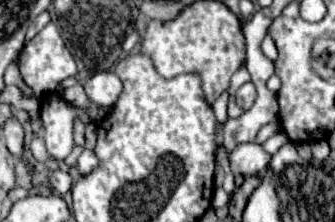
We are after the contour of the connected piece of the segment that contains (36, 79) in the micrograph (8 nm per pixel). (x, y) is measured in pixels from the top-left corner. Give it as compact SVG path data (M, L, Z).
M49 22L35 38L31 38L23 46L23 50L19 52L19 58L17 58L17 66L21 70L21 76L23 76L25 84L33 88L33 92L35 92L37 98L43 98L45 94L55 92L57 86L65 78L77 74L77 64L75 64L71 52L65 46L65 42L63 42L63 38L59 34L58 25L54 22Z

